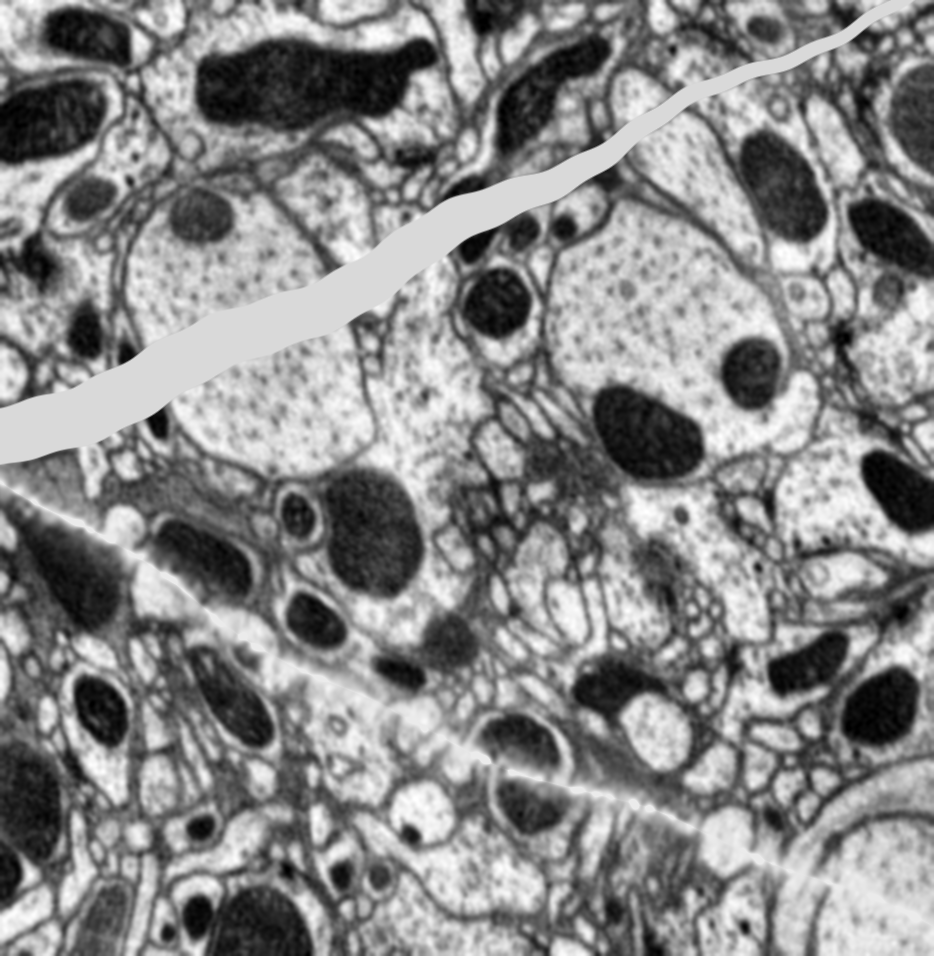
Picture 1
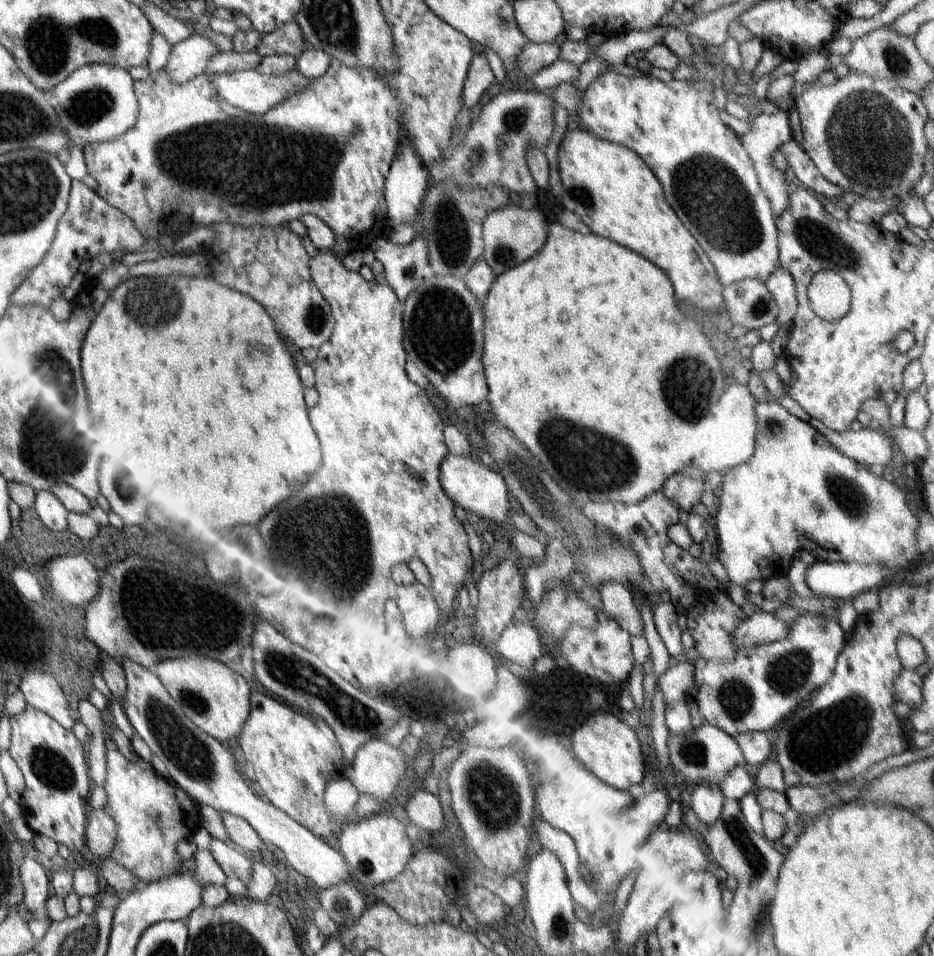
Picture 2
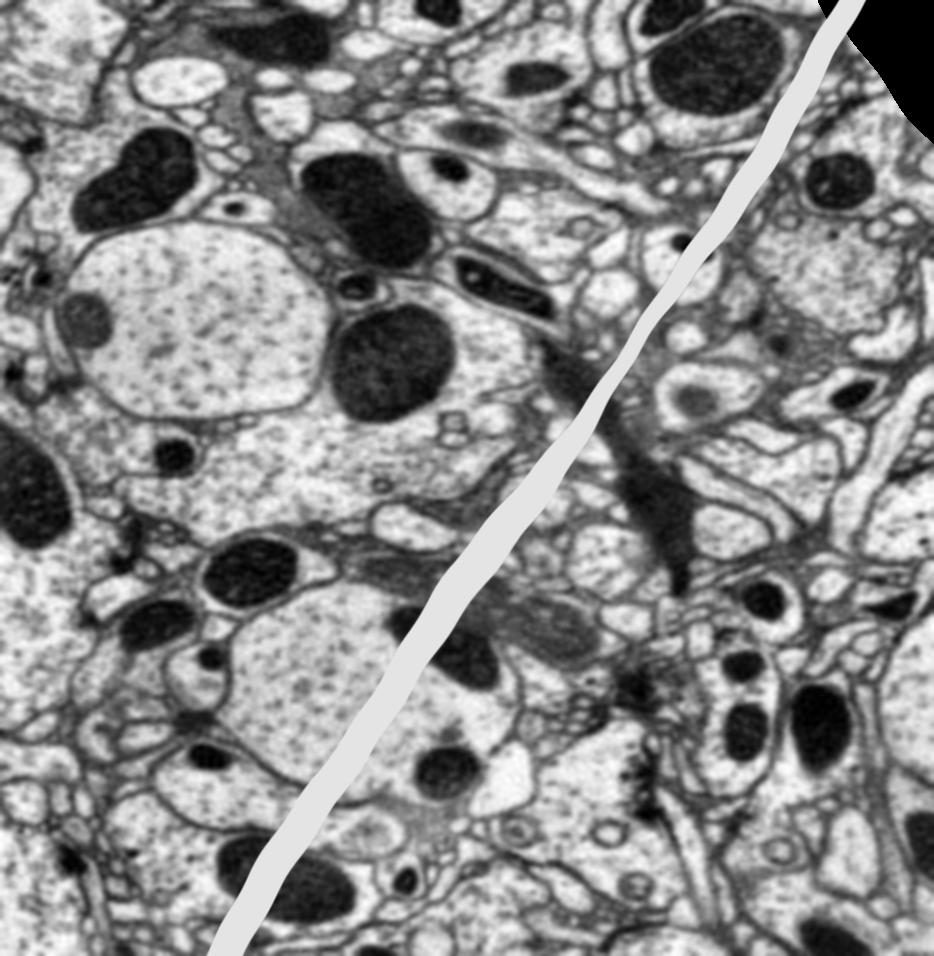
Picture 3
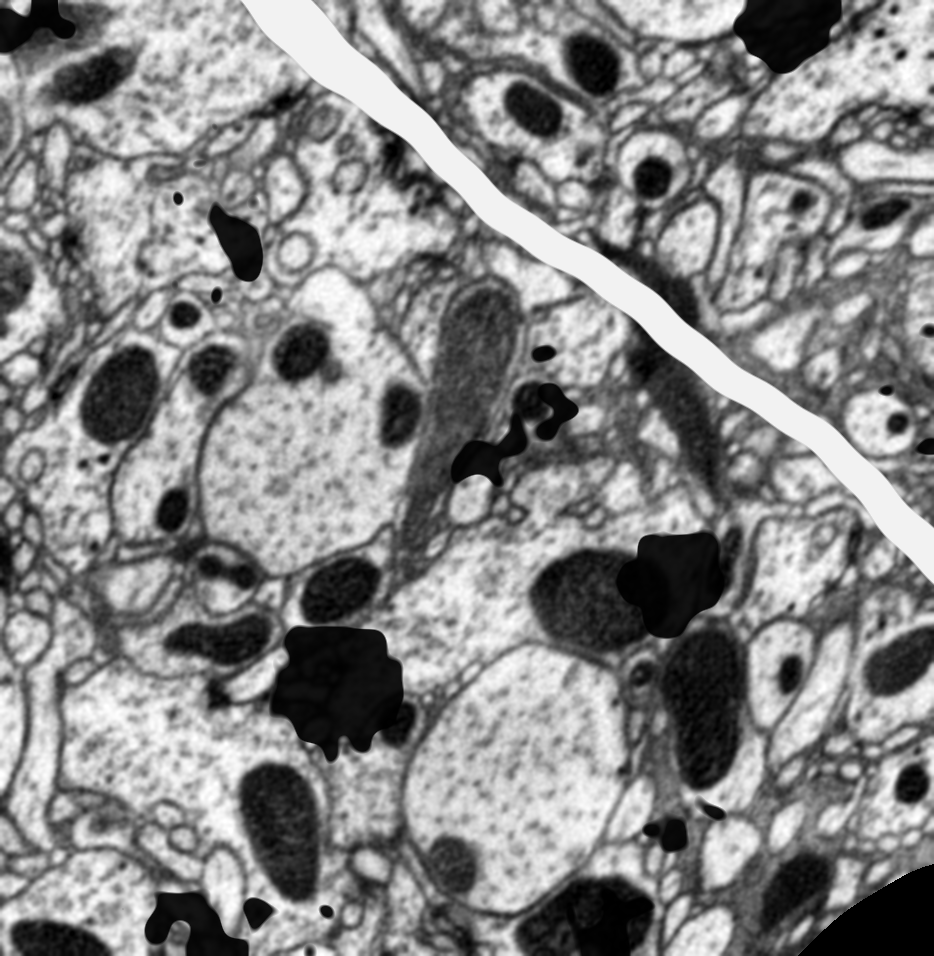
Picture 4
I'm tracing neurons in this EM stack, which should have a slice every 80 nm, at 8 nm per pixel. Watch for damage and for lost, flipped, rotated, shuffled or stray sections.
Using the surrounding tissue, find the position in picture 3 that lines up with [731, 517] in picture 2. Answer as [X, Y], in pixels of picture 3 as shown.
[582, 752]

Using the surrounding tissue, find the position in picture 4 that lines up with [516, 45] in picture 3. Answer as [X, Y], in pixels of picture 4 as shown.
[928, 693]

